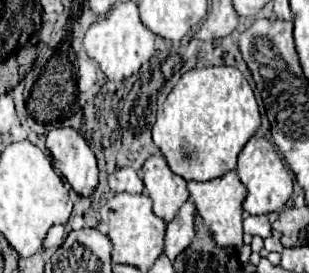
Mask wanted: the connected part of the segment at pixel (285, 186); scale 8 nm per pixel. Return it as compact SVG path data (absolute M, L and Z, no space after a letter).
M253 135L239 153L237 173L243 185L247 187L247 197L243 201L243 209L251 215L267 215L273 211L281 211L287 199L293 193L293 175L285 167L283 159L277 155L273 145L265 137Z

